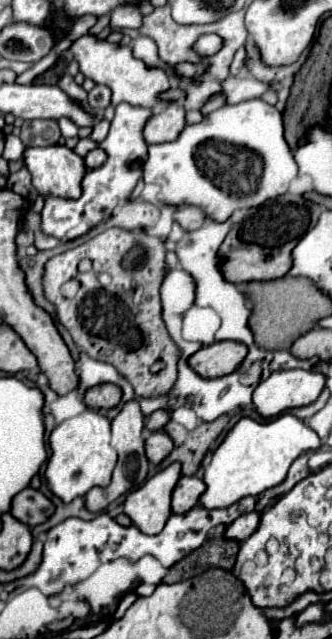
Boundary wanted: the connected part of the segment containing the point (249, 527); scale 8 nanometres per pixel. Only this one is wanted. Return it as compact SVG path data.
M250 511L250 513L244 513L240 515L228 529L226 529L226 535L228 539L236 539L236 541L244 541L248 539L260 525L260 513L258 511Z

